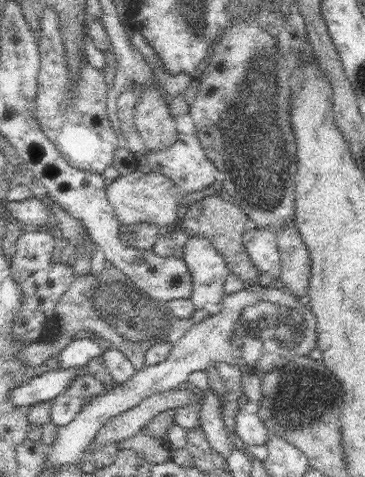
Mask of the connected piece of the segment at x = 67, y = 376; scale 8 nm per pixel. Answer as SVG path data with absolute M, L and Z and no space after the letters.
M77 368L67 370L53 370L53 372L41 372L37 376L31 376L31 380L23 382L23 386L17 386L11 392L13 406L33 406L37 402L49 402L59 394L65 394L71 382L79 376Z

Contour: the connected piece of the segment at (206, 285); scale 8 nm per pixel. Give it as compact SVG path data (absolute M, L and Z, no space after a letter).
M187 236L183 246L183 264L193 282L189 300L193 302L195 312L205 304L221 302L229 272L223 262L223 254L217 252L211 240L203 236Z

